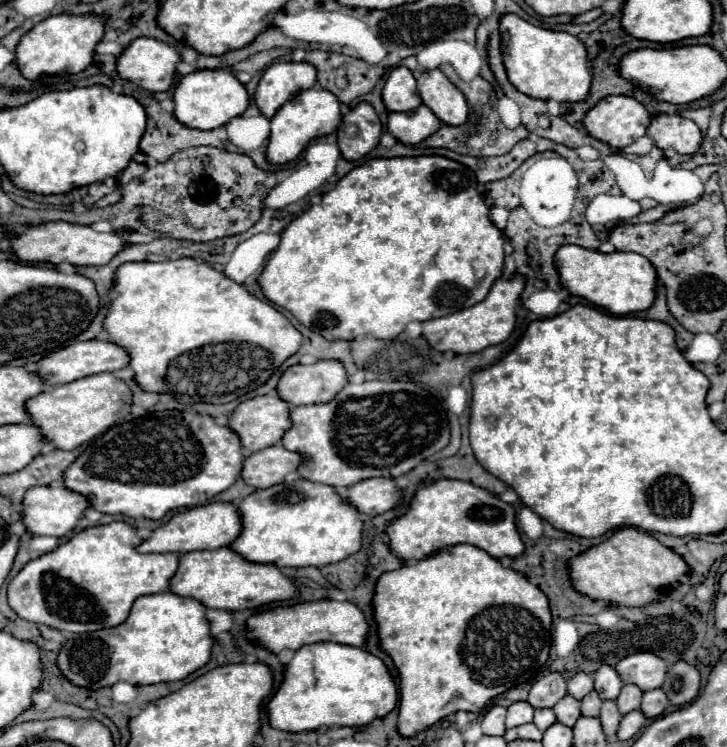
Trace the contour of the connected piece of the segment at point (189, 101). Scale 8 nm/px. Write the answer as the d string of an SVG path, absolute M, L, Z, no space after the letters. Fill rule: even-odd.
M202 69L190 75L184 75L174 91L174 115L186 127L196 129L218 129L226 125L230 119L240 117L248 109L248 93L244 83L236 79L236 75L228 69Z

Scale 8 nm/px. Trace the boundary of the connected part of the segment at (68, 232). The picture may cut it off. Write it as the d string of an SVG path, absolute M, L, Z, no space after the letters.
M56 221L56 223L44 223L38 227L32 227L26 233L18 233L18 237L10 239L10 245L22 261L30 261L30 263L44 261L44 263L52 263L52 265L68 261L72 265L86 267L86 265L106 265L116 253L120 253L130 243L122 239L120 231L98 233L88 225Z

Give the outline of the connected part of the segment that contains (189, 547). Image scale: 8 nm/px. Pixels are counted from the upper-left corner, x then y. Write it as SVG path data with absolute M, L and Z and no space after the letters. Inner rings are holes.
M212 501L200 507L192 507L186 511L178 511L170 523L158 527L152 537L148 537L138 551L140 553L190 553L202 549L220 549L230 547L238 535L242 533L242 515L236 503Z

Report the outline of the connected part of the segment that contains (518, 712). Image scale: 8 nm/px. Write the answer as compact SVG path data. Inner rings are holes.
M518 701L518 703L510 705L508 715L506 715L506 729L518 727L524 723L532 723L532 713L534 713L534 709L526 701Z

